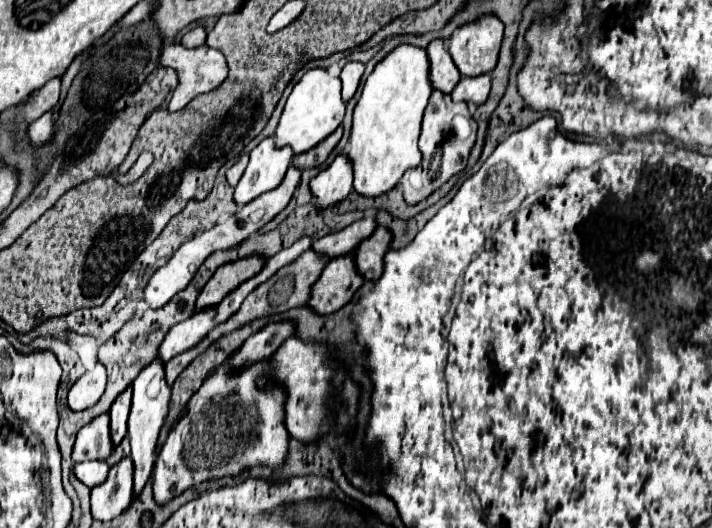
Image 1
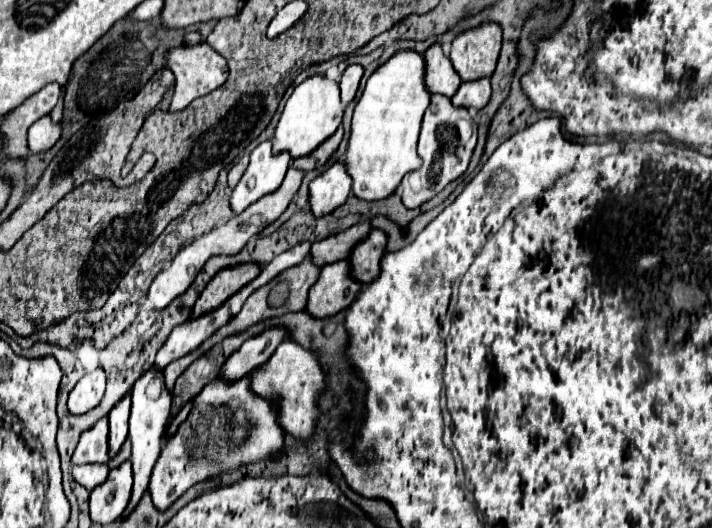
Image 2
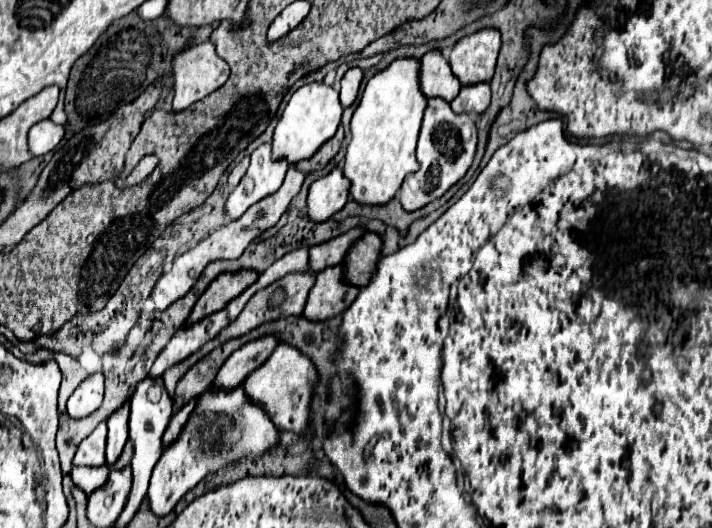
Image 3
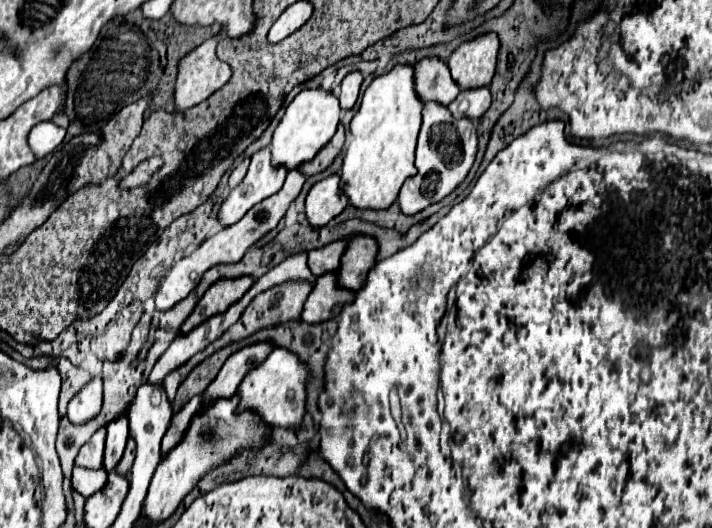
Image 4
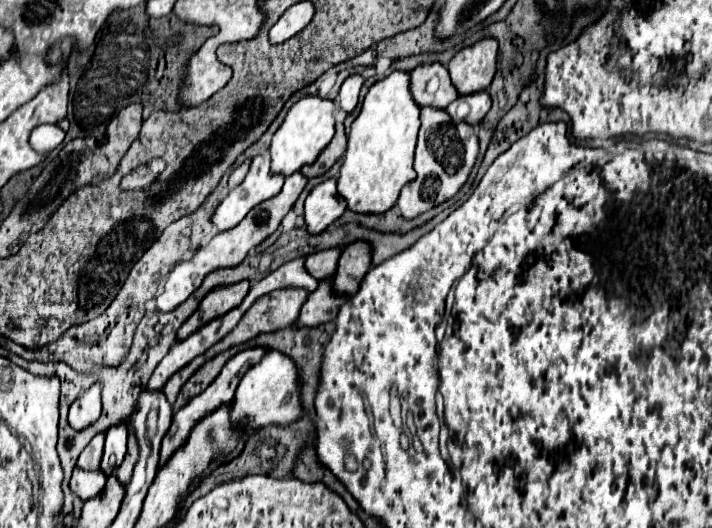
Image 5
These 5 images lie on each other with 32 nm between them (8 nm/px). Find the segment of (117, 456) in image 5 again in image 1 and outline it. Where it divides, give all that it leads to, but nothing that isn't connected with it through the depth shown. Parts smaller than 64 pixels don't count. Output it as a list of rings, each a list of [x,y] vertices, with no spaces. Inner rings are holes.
[[[132,388],[124,390],[114,406],[110,408],[110,438],[112,438],[112,448],[116,448],[124,436],[126,436],[126,422],[128,422],[128,412],[130,412],[130,394]]]

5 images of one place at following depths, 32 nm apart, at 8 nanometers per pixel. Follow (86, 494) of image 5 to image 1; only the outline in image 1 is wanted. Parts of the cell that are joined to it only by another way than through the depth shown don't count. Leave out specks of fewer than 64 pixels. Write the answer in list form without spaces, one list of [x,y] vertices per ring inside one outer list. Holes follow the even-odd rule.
[[[98,460],[82,462],[82,464],[74,466],[74,476],[82,484],[86,484],[88,488],[94,488],[94,486],[98,486],[98,484],[102,484],[106,480],[108,470],[110,470],[110,466],[106,462],[98,462]]]

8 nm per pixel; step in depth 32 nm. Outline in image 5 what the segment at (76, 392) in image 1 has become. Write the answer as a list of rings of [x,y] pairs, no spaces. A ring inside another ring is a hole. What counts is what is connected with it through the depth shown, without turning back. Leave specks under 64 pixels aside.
[[[100,384],[88,388],[68,412],[68,422],[74,430],[86,430],[92,426],[100,416]]]

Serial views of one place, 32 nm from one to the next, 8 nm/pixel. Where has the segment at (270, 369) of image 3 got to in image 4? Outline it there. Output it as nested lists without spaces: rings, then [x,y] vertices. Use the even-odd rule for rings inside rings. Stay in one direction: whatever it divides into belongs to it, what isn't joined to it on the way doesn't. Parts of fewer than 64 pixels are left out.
[[[274,348],[264,362],[260,362],[256,368],[252,368],[242,384],[238,386],[238,408],[236,412],[250,410],[258,414],[258,418],[270,426],[280,426],[280,428],[298,428],[304,416],[304,400],[306,400],[306,378],[308,370],[306,366],[298,360],[296,354],[284,350],[284,348]]]

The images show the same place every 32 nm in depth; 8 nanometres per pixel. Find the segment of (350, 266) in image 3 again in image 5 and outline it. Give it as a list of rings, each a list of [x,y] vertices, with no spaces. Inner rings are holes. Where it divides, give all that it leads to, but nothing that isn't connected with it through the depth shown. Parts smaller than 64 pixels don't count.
[[[354,242],[342,250],[336,274],[332,276],[332,288],[336,294],[344,294],[344,296],[356,294],[364,274],[372,266],[370,256],[372,256],[370,244],[364,242]]]

